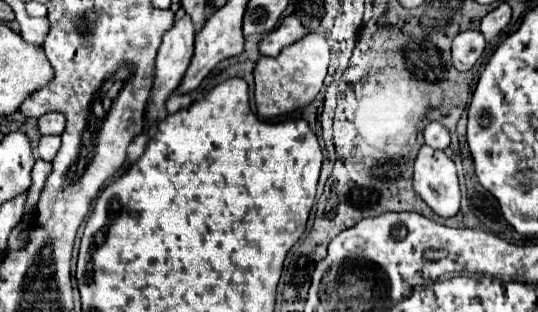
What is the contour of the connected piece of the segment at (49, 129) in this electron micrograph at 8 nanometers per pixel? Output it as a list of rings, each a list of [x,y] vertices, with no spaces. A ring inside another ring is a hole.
[[[47,112],[39,118],[41,134],[63,134],[65,116],[61,112]]]

